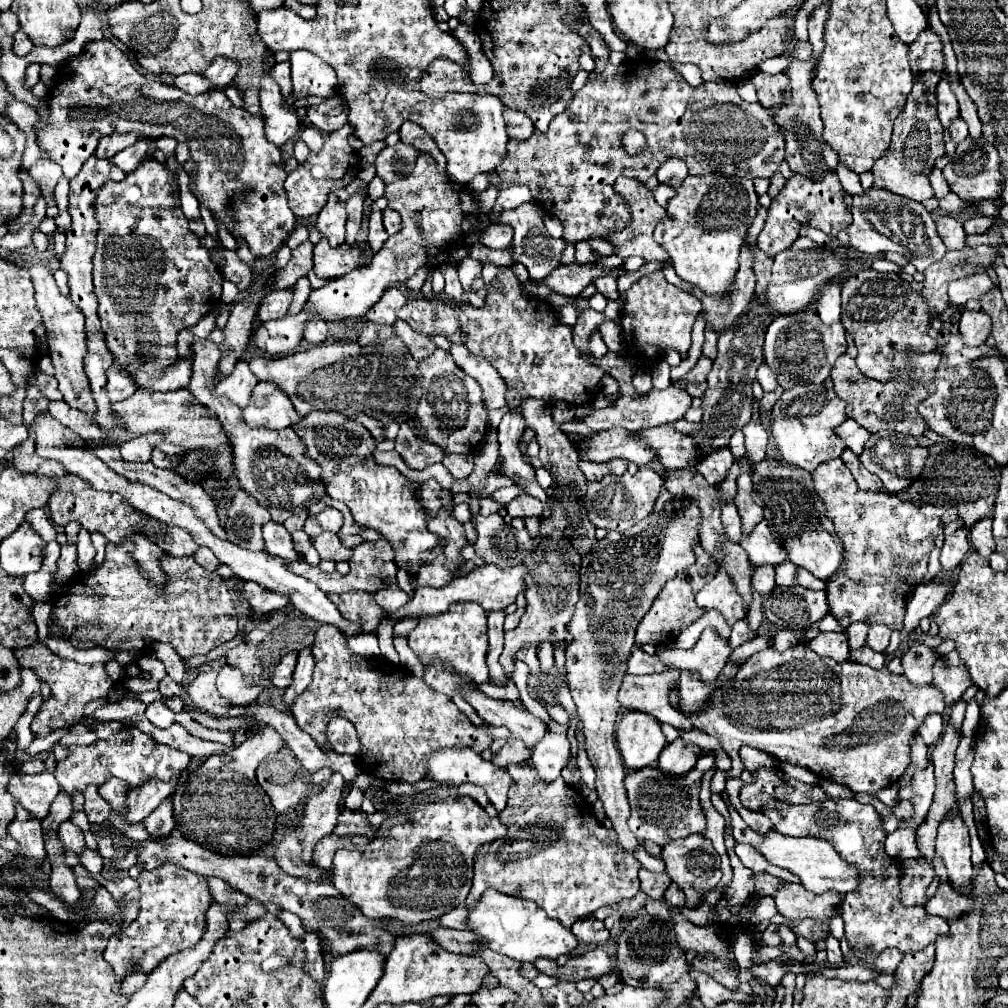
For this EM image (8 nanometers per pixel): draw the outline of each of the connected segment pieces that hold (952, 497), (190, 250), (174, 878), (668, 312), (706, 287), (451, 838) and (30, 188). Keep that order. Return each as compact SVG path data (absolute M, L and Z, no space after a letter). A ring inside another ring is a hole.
M934 443L928 447L928 459L920 477L900 493L894 493L902 501L930 503L930 505L956 505L960 519L966 527L976 525L980 519L992 515L994 501L998 495L998 477L1000 471L988 455L976 451L974 447L964 447L956 443Z
M154 157L144 159L136 171L128 173L124 181L104 183L96 191L94 211L98 221L98 249L94 255L94 293L98 297L98 317L110 353L124 367L140 371L136 385L146 387L168 363L176 361L176 335L182 329L194 327L198 319L220 305L222 275L212 265L208 249L202 247L200 237L188 227L188 219L180 211L180 199L174 197L174 183L168 177L166 165Z
M170 863L156 871L142 871L138 883L142 893L136 899L140 905L138 917L128 923L128 929L114 933L104 949L104 959L112 965L118 979L126 979L132 973L150 973L168 955L194 947L204 933L206 911L212 903L204 877Z
M662 271L650 273L636 281L626 291L624 301L624 313L620 317L620 325L624 331L624 341L630 347L636 347L640 351L642 363L654 363L654 357L662 355L664 351L678 351L688 353L690 349L690 333L696 317L702 311L700 299L696 299L692 293L686 293L678 289L676 285L670 285L664 279Z
M698 175L688 177L684 183L676 185L676 195L668 201L666 217L654 229L654 241L660 243L674 265L680 279L698 287L708 297L726 297L734 285L738 273L738 255L746 237L746 231L756 215L758 195L754 191L752 179L728 175Z
M470 797L430 801L388 829L368 845L336 851L332 883L370 919L388 917L404 923L428 921L464 905L472 887L472 865L478 847L506 835L500 819L488 817Z
M22 169L18 173L18 177L24 183L24 207L34 207L38 195L40 195L40 189L38 189L36 181L28 175L28 171L22 171Z

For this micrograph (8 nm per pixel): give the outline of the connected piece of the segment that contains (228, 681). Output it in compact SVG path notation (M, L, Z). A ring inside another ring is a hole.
M224 665L218 673L218 679L216 679L216 687L218 687L218 693L232 705L232 707L246 707L250 705L258 693L260 693L260 687L248 687L240 675L238 669L232 669L228 665Z

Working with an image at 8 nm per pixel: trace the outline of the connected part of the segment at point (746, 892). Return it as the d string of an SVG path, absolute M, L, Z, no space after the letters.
M734 849L728 851L728 855L730 855L730 861L732 861L734 877L732 877L732 883L726 887L724 899L730 905L744 905L744 903L748 903L756 895L756 889L754 889L754 873L748 867L742 865L742 861L734 853Z

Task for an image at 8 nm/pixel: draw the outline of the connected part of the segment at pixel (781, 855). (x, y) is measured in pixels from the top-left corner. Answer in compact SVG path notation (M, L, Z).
M766 831L762 833L762 843L754 847L764 859L772 865L778 865L782 869L788 869L794 873L800 883L812 891L812 893L824 893L824 891L838 891L838 893L848 893L856 891L858 887L858 871L850 863L846 863L828 841L818 839L818 837L790 837L782 835L778 831Z

